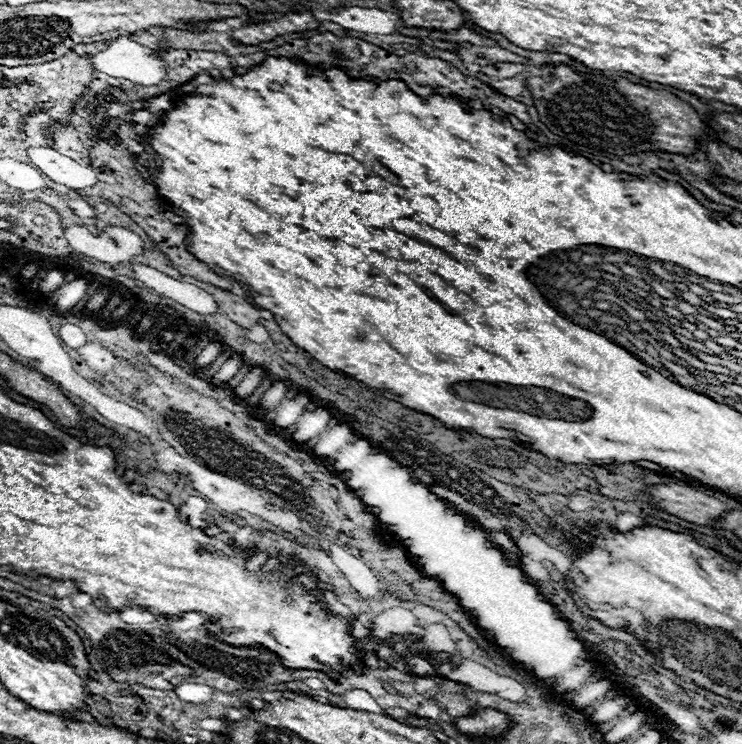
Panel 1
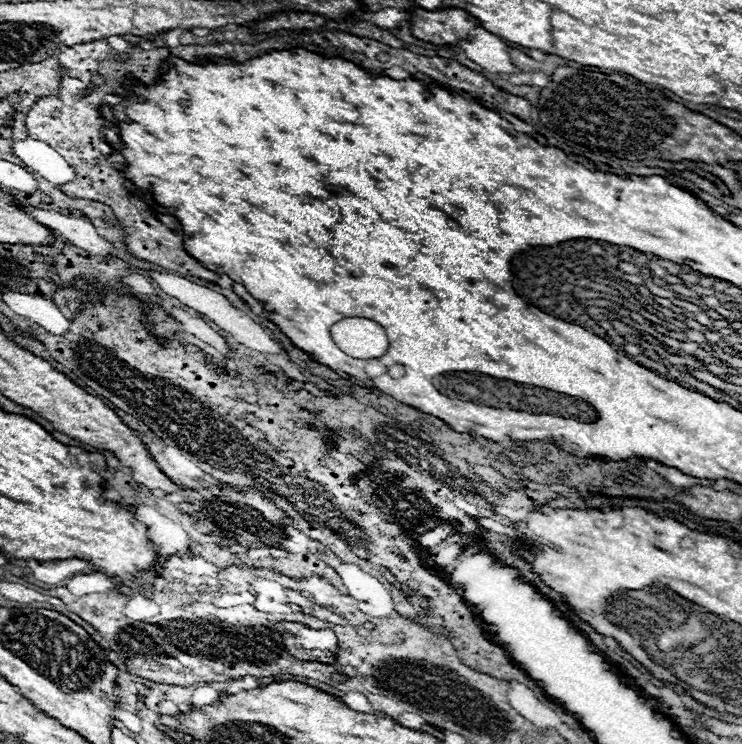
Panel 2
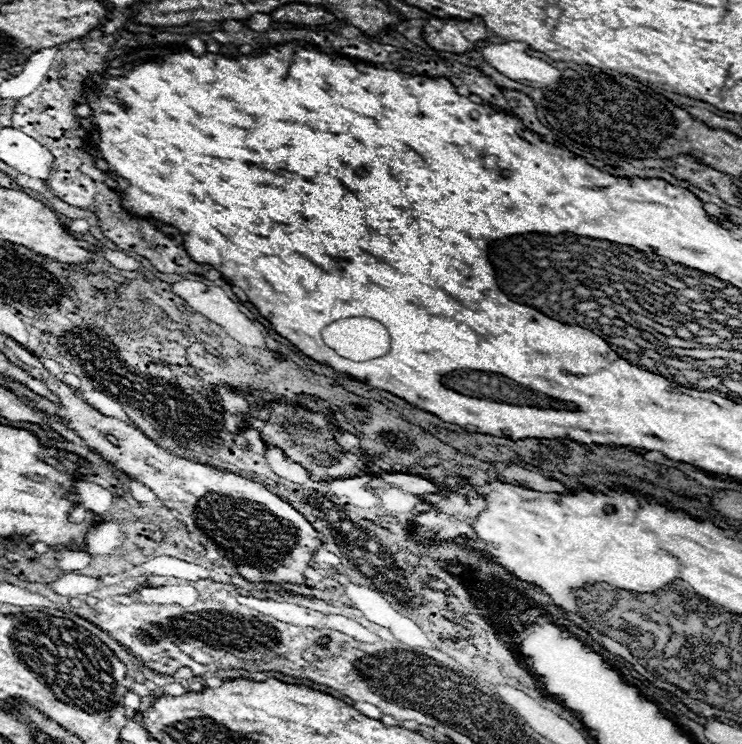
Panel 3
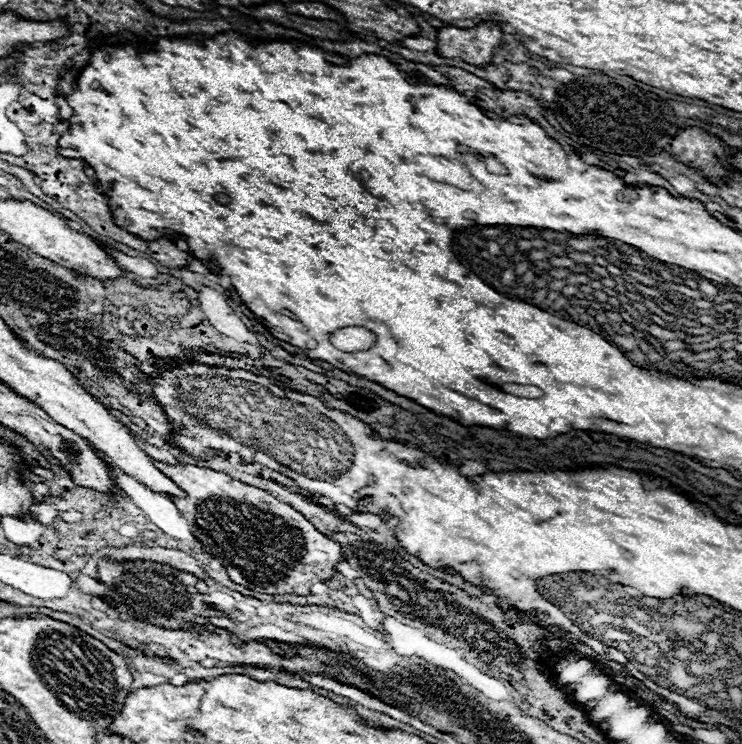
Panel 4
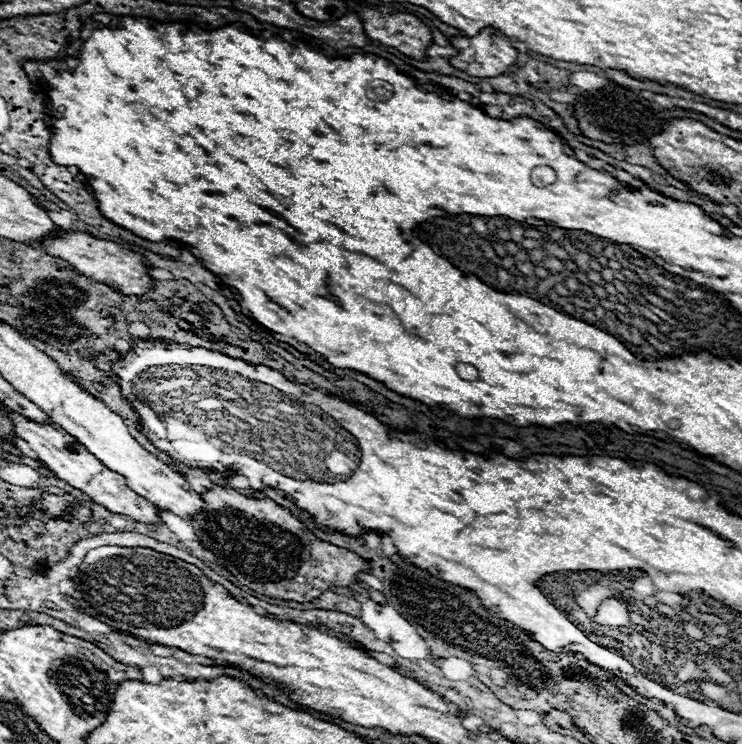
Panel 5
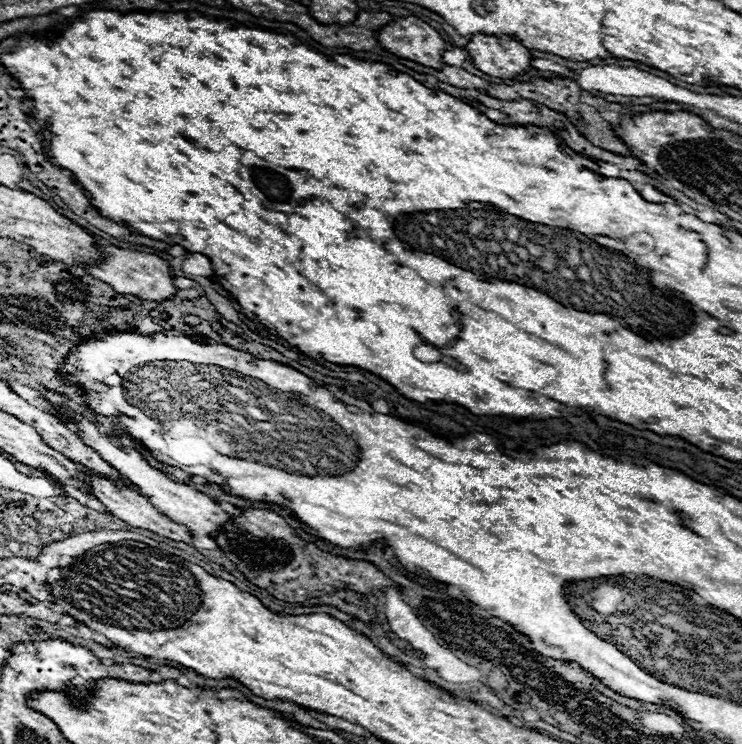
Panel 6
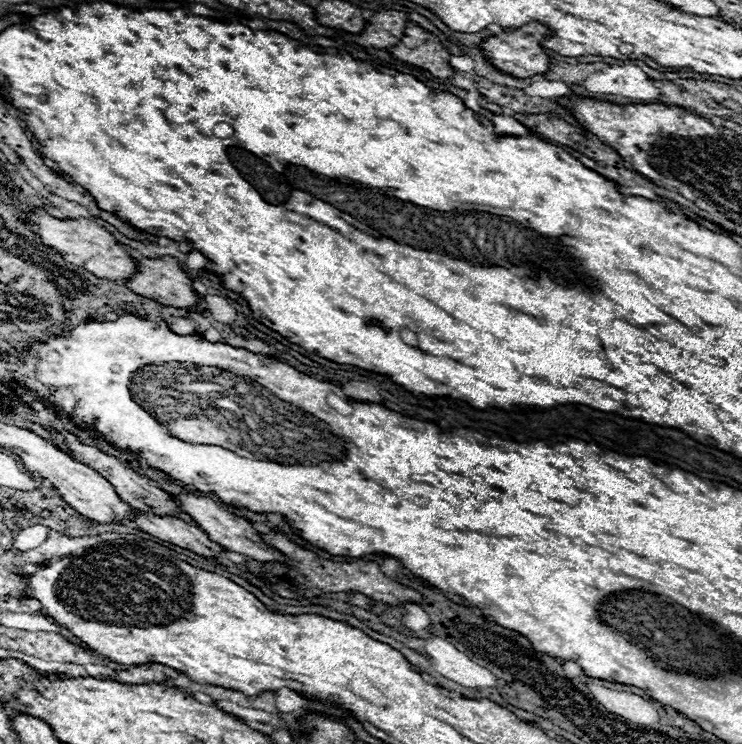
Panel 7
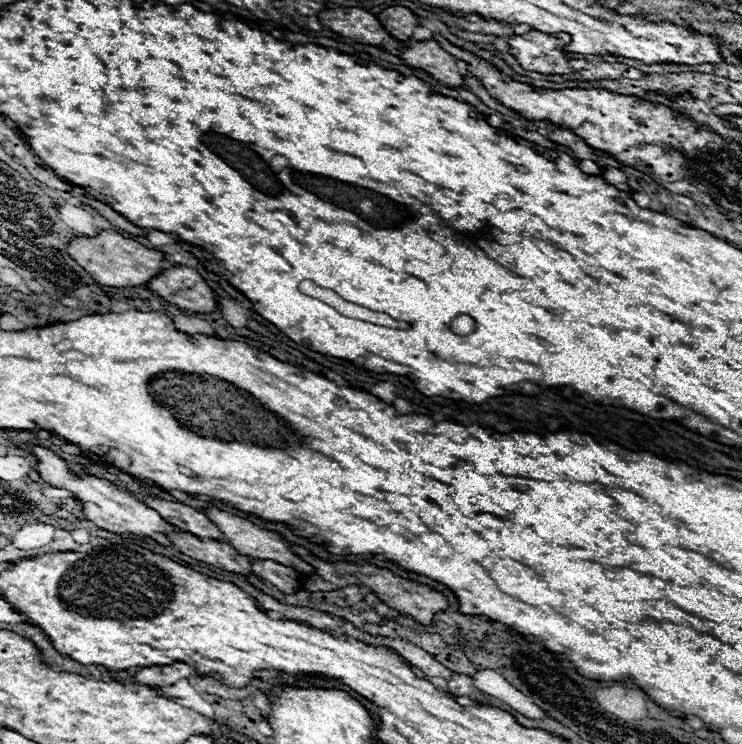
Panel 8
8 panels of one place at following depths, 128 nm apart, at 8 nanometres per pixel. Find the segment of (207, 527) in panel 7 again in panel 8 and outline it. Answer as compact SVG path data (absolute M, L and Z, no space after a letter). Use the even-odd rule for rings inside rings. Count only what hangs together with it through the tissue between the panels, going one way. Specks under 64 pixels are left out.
M206 508L204 514L216 524L216 528L222 532L222 540L224 542L230 542L230 546L234 546L234 550L238 550L238 554L248 554L248 558L254 558L254 560L274 560L278 564L284 564L284 566L290 566L298 572L312 572L314 568L310 564L306 564L300 556L296 556L292 552L292 548L284 542L284 538L276 532L270 532L270 530L264 530L244 518L238 518L234 514L228 514L228 512L222 512L218 508Z

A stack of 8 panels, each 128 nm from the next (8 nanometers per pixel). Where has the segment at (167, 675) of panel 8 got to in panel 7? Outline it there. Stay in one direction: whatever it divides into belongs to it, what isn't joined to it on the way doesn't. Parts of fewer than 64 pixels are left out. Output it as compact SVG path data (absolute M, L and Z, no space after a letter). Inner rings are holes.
M142 664L142 666L132 666L128 670L114 672L114 680L124 682L124 684L148 684L148 682L164 682L168 680L164 676L164 666L158 664Z

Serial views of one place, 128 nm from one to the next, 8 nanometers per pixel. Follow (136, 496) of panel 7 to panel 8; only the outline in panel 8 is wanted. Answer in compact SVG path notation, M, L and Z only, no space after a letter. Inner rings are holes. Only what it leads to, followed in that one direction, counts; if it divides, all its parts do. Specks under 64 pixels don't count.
M142 496L138 498L142 504L146 504L148 508L156 510L166 522L170 522L172 526L180 528L180 530L188 530L192 534L198 534L200 538L212 538L212 540L222 540L220 530L198 510L180 504L180 502L168 502L162 500L158 496Z

